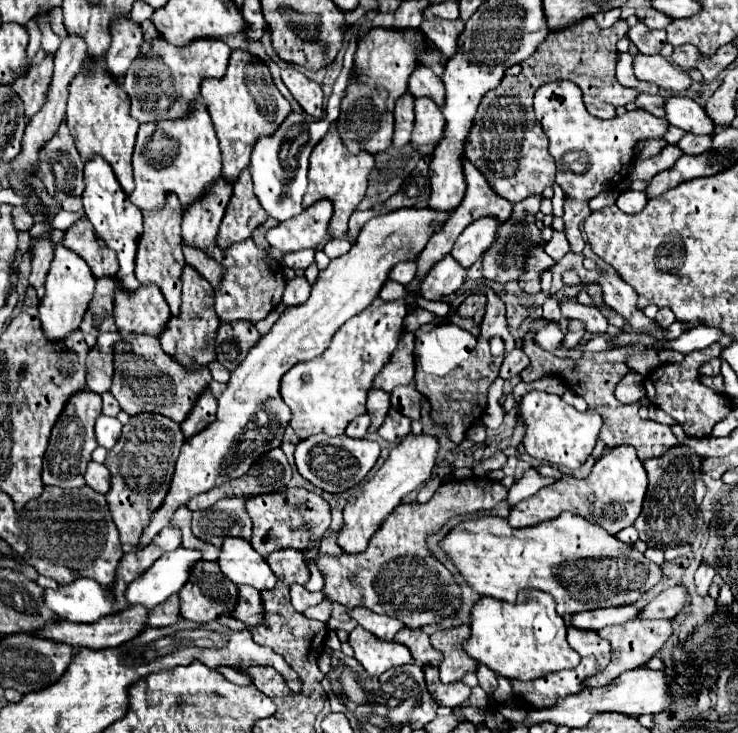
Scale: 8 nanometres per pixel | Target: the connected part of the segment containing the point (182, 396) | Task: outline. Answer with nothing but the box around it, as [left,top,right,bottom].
[109,336,211,422]

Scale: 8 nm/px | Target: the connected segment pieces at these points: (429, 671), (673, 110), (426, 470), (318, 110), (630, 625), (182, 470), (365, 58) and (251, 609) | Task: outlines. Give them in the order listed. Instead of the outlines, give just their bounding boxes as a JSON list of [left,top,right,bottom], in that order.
[[423,668,471,706],[665,96,715,134],[339,434,439,554],[281,66,323,118],[585,620,675,686],[137,208,449,550],[339,28,435,154],[231,586,263,624]]

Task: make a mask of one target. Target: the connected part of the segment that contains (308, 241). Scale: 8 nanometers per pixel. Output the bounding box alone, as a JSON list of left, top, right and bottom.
[265,200,333,252]

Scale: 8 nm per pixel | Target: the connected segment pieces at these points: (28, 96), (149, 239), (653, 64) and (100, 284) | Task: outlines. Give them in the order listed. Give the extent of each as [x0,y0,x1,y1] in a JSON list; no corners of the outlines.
[[13,54,53,118],[135,192,183,314],[633,54,691,94],[81,276,117,336]]

